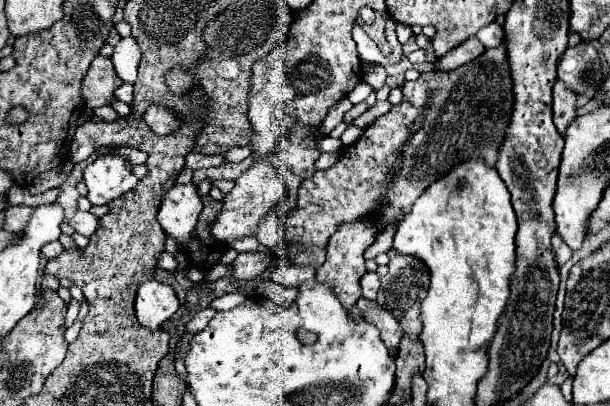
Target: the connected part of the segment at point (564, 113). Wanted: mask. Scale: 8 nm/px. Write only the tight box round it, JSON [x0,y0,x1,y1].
[553,81,577,135]

